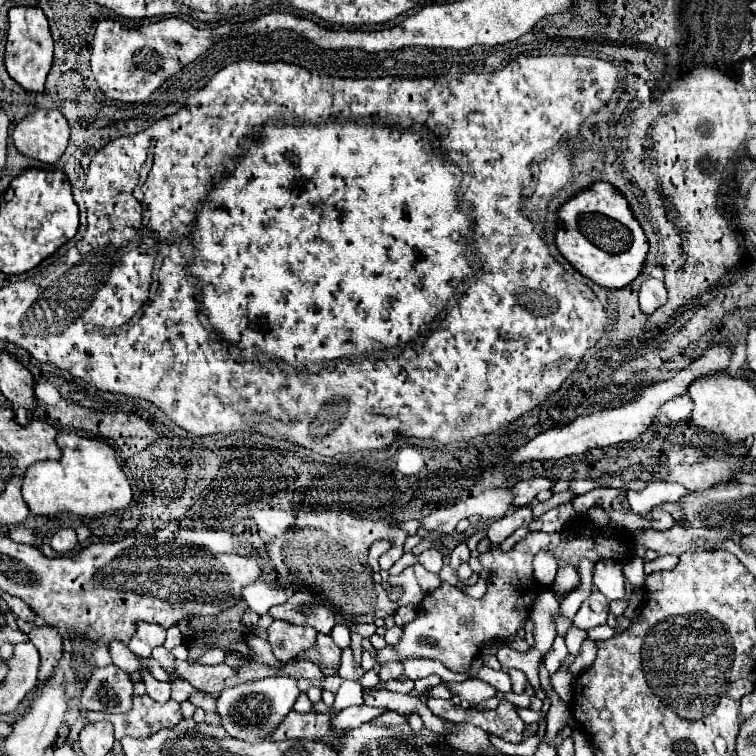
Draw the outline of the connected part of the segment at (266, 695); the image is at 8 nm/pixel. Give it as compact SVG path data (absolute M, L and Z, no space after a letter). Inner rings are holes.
M275 676L275 678L257 680L257 682L245 682L239 686L225 688L217 696L217 714L221 718L221 726L227 730L227 734L255 744L255 742L265 740L271 734L271 730L275 730L275 726L279 726L279 722L293 708L295 698L299 694L301 692L297 688L295 678Z

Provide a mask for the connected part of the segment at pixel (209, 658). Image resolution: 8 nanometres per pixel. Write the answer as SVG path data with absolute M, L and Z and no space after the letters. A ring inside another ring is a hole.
M215 648L215 650L209 650L209 652L205 652L203 656L201 656L201 664L219 664L219 662L223 662L223 658L227 656L227 652L223 652L223 650L219 650L219 648Z

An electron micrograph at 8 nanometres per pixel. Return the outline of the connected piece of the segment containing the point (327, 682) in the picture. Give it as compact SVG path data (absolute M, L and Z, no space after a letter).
M331 676L331 678L325 678L323 682L311 682L313 686L317 686L317 688L321 688L321 690L329 690L329 692L333 692L333 694L337 694L337 690L339 690L339 686L341 686L341 676Z

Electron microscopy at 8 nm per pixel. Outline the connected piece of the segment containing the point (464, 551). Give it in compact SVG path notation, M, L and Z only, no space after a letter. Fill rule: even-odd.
M461 542L453 552L451 552L451 558L449 558L449 566L453 568L453 572L457 572L459 564L463 562L469 562L469 548L465 542Z

